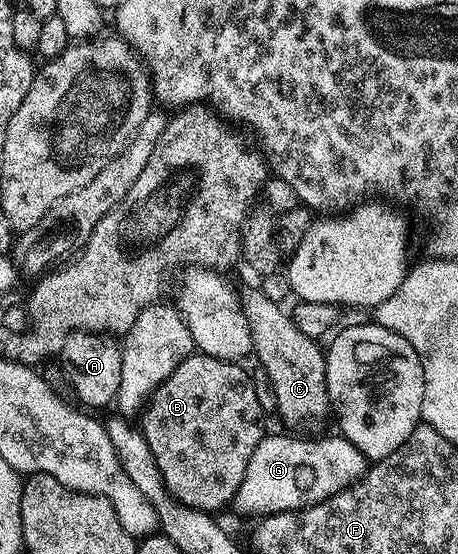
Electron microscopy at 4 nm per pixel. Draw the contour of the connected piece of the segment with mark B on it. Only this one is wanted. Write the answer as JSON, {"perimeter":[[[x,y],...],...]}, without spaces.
{"perimeter":[[[201,354],[189,356],[150,395],[141,413],[140,427],[162,475],[162,484],[179,504],[218,514],[225,504],[229,505],[233,501],[234,495],[240,490],[240,482],[244,482],[252,450],[256,450],[264,435],[264,413],[260,402],[256,402],[251,373],[246,373],[242,367],[241,363],[232,360],[217,360]]]}

